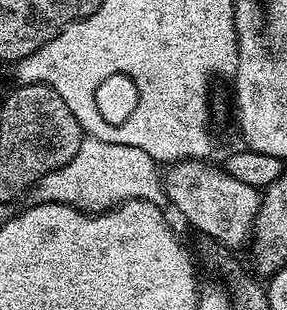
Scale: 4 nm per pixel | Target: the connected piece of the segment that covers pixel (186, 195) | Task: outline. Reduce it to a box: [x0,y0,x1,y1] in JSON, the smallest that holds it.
[161,160,260,248]

